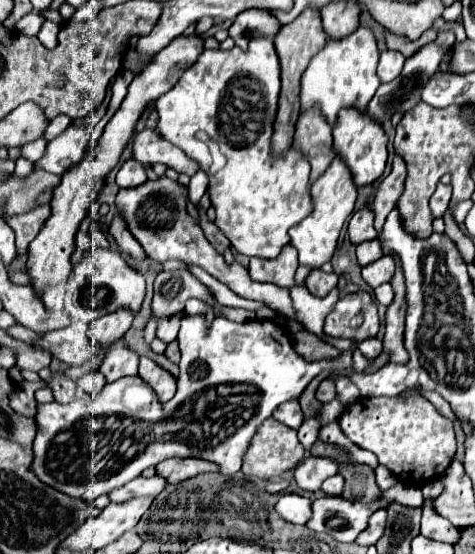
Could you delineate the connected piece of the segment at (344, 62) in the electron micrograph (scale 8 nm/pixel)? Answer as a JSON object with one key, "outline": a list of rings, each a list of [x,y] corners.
{"outline":[[[358,28],[350,36],[342,40],[330,40],[322,52],[318,52],[306,72],[302,74],[302,90],[300,90],[300,104],[302,110],[318,108],[326,122],[334,124],[338,120],[338,112],[344,106],[352,106],[360,112],[366,112],[366,106],[374,92],[380,86],[376,76],[380,50],[376,46],[376,38],[370,28]]]}

